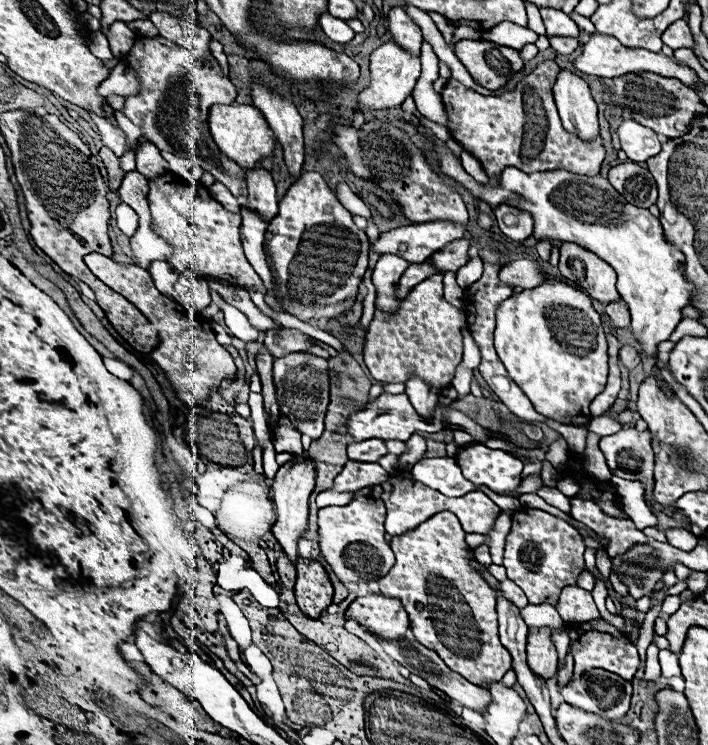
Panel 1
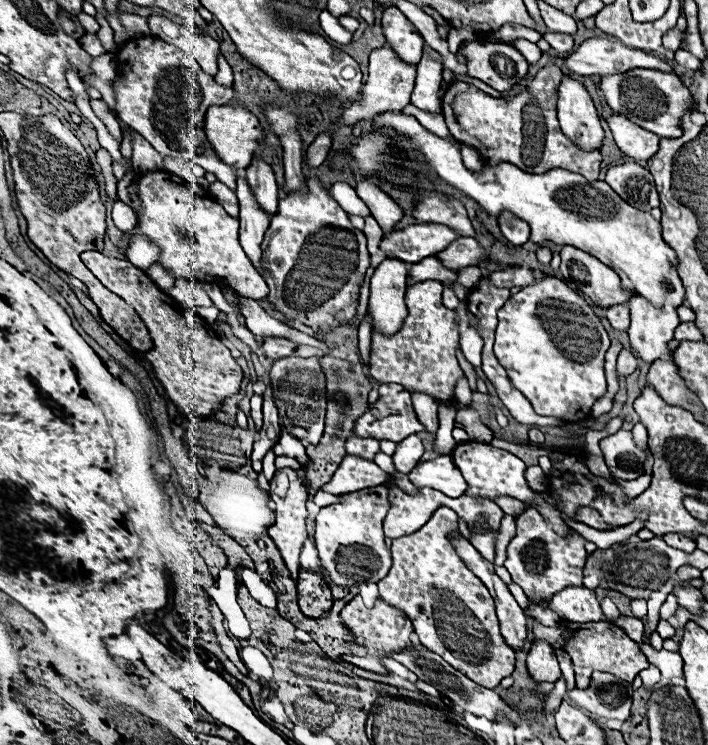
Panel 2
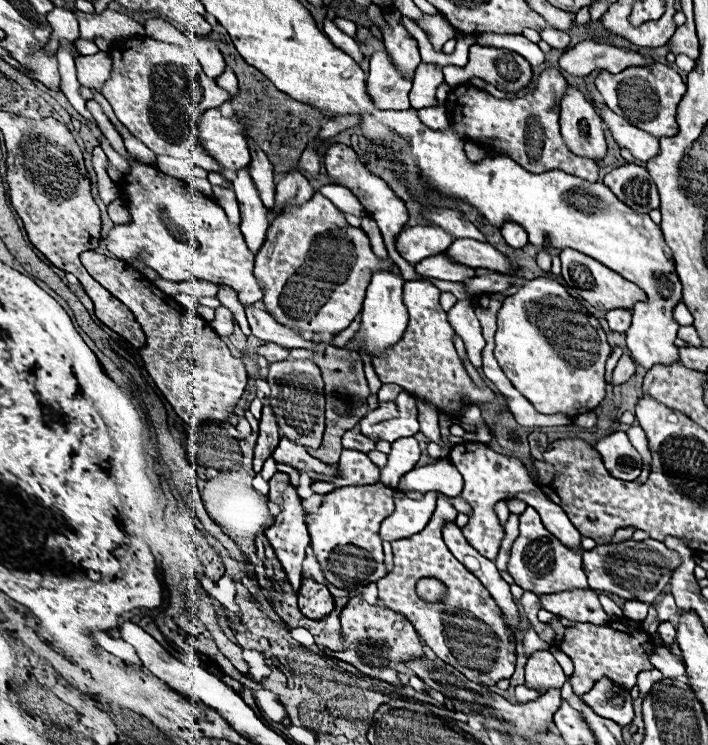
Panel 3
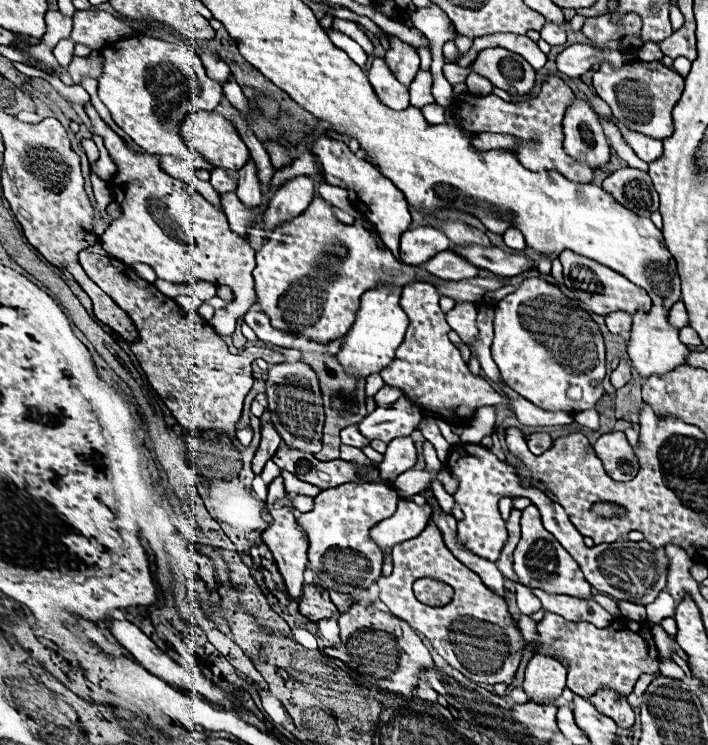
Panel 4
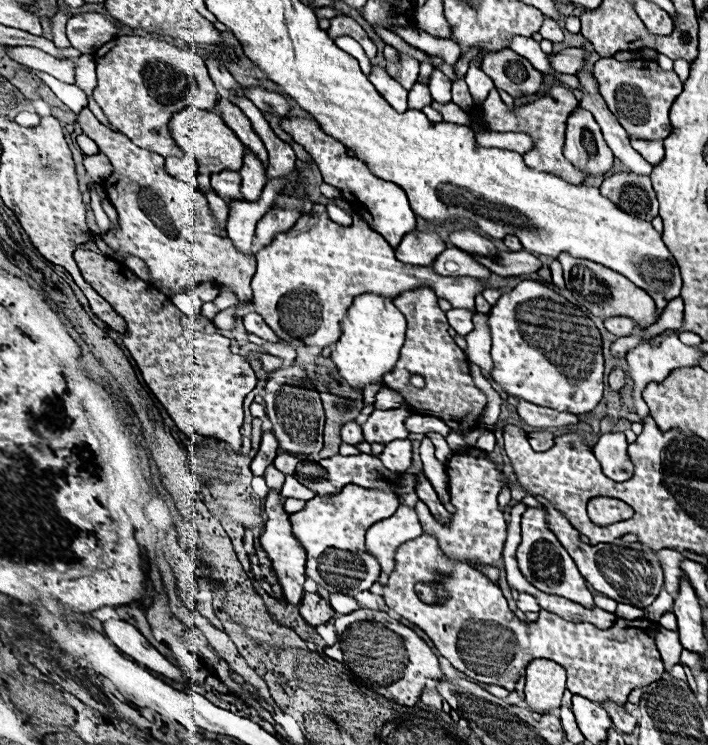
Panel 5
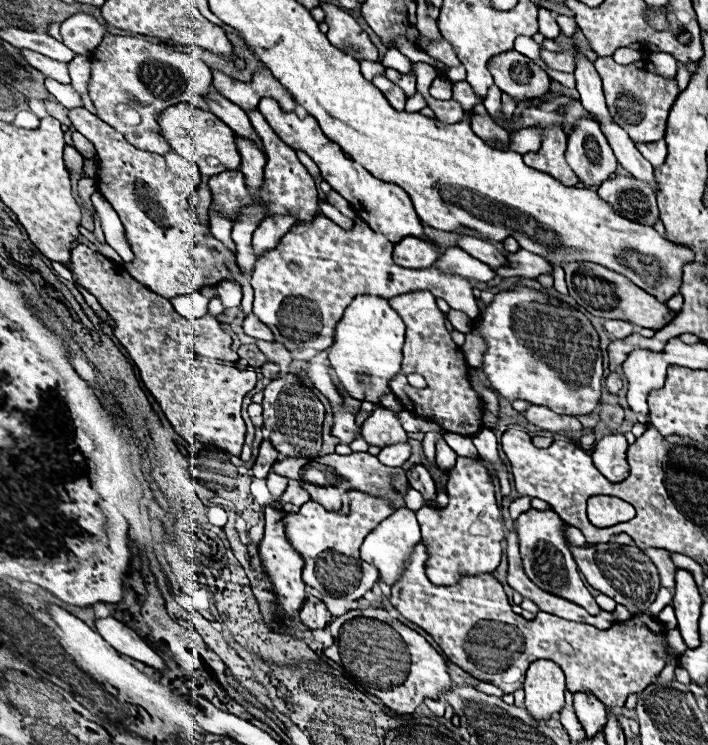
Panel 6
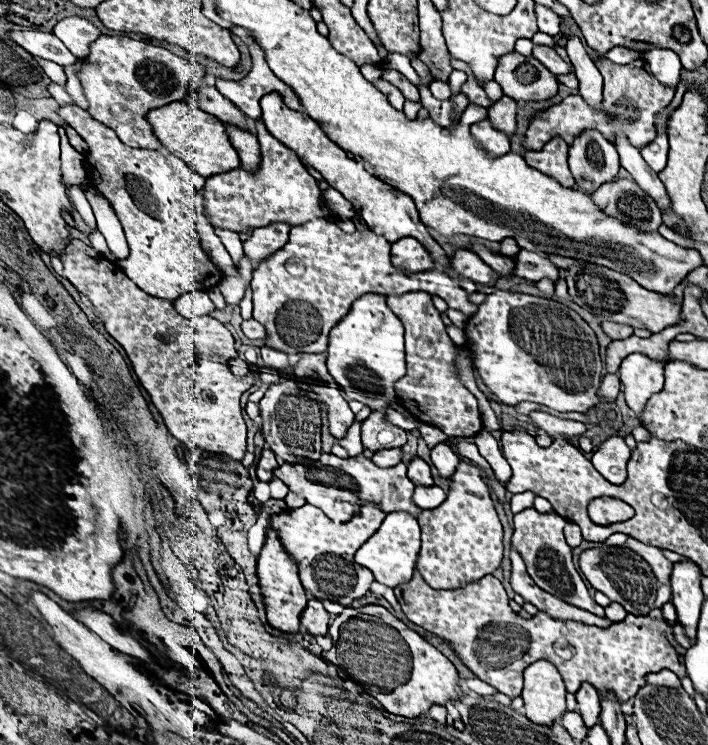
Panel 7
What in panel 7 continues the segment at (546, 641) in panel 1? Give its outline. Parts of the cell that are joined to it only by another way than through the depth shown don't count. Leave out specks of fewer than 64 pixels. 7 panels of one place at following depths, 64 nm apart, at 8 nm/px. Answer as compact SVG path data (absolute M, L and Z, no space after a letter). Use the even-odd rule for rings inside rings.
M538 660L524 670L524 714L534 724L552 726L554 722L560 722L566 712L564 696L566 690L562 676L552 664Z

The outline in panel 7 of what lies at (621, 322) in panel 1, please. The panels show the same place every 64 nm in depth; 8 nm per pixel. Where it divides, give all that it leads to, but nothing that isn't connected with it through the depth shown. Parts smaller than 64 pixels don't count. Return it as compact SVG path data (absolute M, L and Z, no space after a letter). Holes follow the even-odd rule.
M602 322L602 330L612 340L624 340L624 338L630 338L632 336L632 330L634 328L628 328L626 324L616 324L616 322Z

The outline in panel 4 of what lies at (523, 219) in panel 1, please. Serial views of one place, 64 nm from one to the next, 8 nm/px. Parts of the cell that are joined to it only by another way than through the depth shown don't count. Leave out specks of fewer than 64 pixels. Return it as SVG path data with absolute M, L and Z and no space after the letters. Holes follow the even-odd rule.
M510 228L506 234L504 234L504 242L506 246L514 248L514 250L524 250L526 244L524 244L524 238L520 236L520 232L516 232L516 228Z

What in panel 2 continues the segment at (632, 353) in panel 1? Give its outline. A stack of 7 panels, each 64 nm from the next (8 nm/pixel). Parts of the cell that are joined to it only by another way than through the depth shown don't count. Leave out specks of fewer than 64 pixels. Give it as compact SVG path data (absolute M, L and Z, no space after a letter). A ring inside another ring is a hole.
M622 350L618 356L618 366L616 366L616 374L618 378L626 378L630 376L634 370L638 368L638 360L630 350Z

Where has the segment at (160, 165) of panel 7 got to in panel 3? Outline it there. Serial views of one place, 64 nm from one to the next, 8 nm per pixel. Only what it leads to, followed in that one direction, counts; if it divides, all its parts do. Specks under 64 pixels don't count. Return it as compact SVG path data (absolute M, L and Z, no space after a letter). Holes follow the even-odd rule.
M88 100L86 108L94 116L100 132L108 138L110 146L130 164L130 172L122 176L120 188L124 190L124 200L132 220L128 224L116 224L108 232L104 238L106 248L124 262L140 258L146 266L154 268L160 278L170 282L206 280L226 284L238 292L244 308L262 300L262 288L252 274L254 254L248 250L242 232L226 218L224 210L214 200L202 196L192 184L166 176L156 166L134 162L102 108L94 100ZM218 308L216 318L212 320L212 328L220 336L230 336L232 330L234 330L234 314L228 308Z

